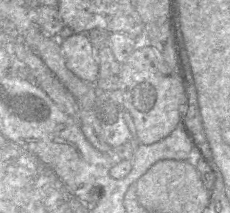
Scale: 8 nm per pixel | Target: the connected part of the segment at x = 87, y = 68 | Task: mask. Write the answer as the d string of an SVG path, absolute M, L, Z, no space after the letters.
M74 33L61 40L60 46L67 67L84 82L95 84L99 65L88 36Z

